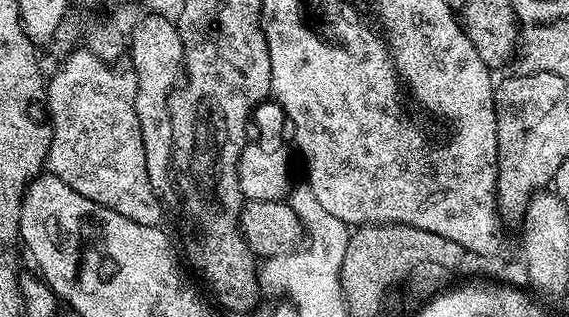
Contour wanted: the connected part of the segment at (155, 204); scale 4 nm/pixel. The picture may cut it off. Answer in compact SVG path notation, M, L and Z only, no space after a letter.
M87 48L72 53L47 83L47 113L53 127L53 140L47 163L51 173L70 188L102 207L112 208L134 223L157 226L163 220L161 199L148 180L147 157L137 119L135 98L138 91L133 69L120 68L96 57Z

